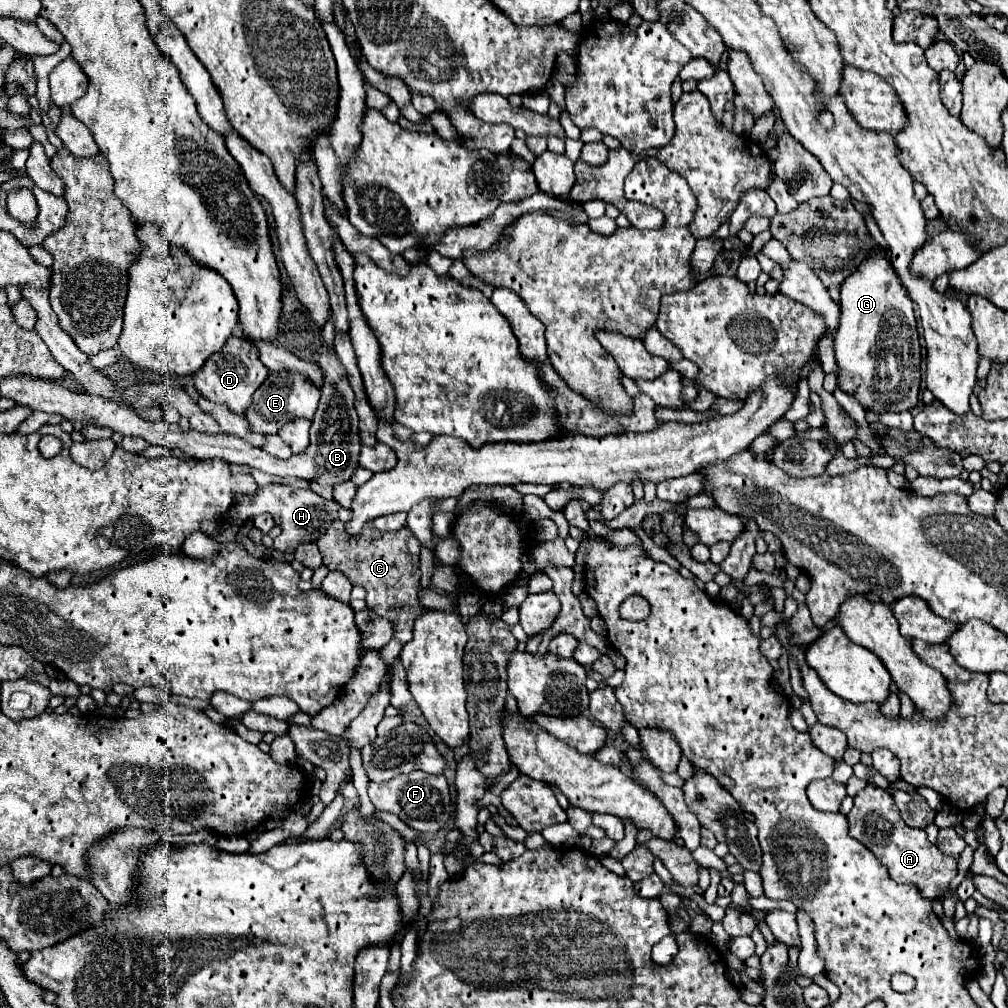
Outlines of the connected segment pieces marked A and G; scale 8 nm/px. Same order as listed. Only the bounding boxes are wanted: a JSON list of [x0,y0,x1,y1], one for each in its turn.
[[847,784,957,900],[835,250,921,412]]

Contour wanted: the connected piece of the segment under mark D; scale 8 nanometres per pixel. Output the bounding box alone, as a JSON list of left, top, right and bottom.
[195,336,269,414]

